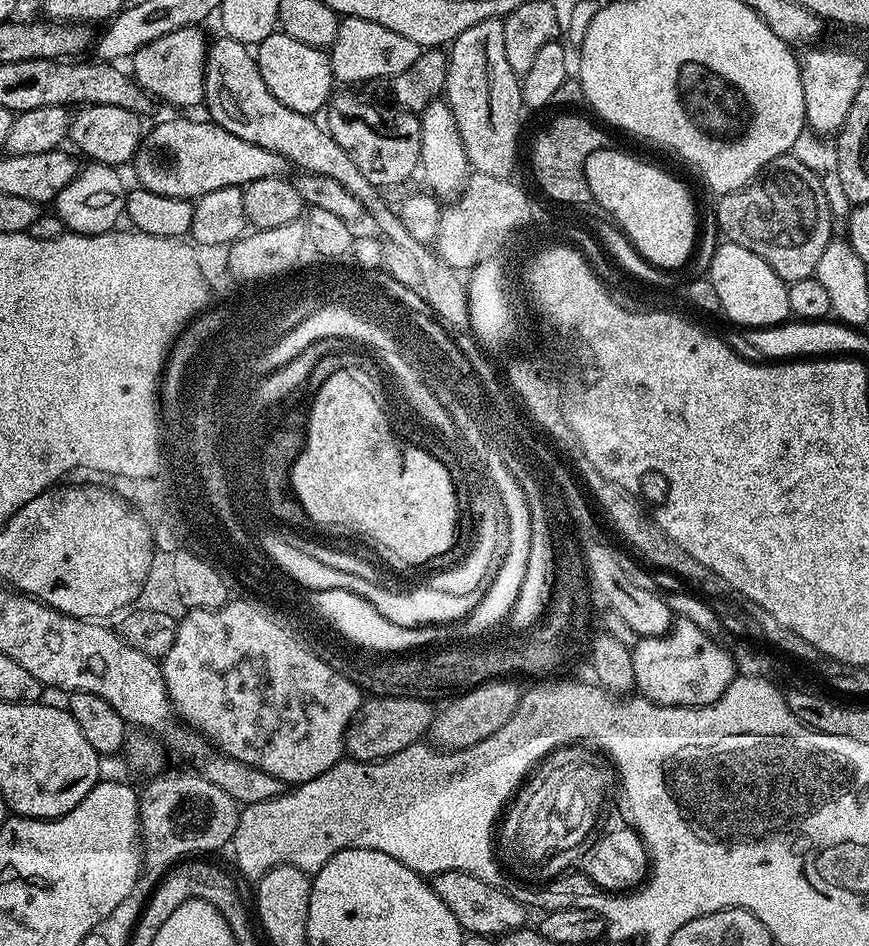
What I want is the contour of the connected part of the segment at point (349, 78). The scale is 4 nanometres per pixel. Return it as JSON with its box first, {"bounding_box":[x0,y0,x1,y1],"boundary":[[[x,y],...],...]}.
{"bounding_box":[330,16,421,85],"boundary":[[[346,16],[341,19],[338,34],[330,49],[332,78],[337,85],[364,84],[367,80],[388,82],[393,76],[410,70],[410,66],[414,66],[414,62],[420,57],[421,51],[417,44],[410,42],[410,38],[402,38],[402,34],[386,30],[386,26],[378,22]]]}

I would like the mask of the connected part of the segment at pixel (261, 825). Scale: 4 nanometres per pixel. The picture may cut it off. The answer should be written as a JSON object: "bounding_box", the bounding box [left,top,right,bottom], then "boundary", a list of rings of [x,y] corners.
{"bounding_box":[230,713,556,886],"boundary":[[[514,713],[506,722],[506,726],[502,726],[497,732],[490,734],[490,738],[482,738],[482,742],[478,742],[469,748],[441,750],[431,743],[421,742],[406,746],[406,750],[398,750],[398,754],[390,754],[384,760],[360,761],[351,758],[341,758],[337,764],[330,766],[330,770],[326,770],[326,774],[318,774],[318,778],[314,778],[310,782],[295,785],[291,790],[283,792],[281,796],[275,796],[266,802],[245,804],[240,808],[238,826],[234,830],[230,845],[230,853],[232,852],[233,858],[236,859],[236,868],[249,882],[259,880],[261,876],[265,876],[271,868],[279,864],[289,864],[303,872],[315,874],[330,857],[342,850],[347,848],[369,848],[370,850],[378,850],[382,854],[390,854],[390,858],[402,862],[410,870],[420,873],[425,878],[434,877],[439,872],[465,872],[466,874],[474,874],[474,878],[482,878],[486,882],[500,886],[502,885],[502,879],[492,864],[489,855],[488,827],[490,827],[490,817],[495,815],[495,808],[499,807],[499,801],[503,799],[508,789],[522,779],[521,772],[530,767],[532,760],[548,756],[549,753],[556,750],[553,744],[544,744],[544,755],[541,752],[536,752],[536,750],[530,750],[526,732],[528,732],[528,722],[522,720],[518,713]]]}

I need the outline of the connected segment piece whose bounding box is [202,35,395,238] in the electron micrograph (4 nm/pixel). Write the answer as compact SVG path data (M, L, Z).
M221 35L219 39L207 45L204 57L202 104L203 107L208 107L207 119L246 142L277 152L289 165L296 167L297 164L305 173L329 176L334 178L334 182L346 186L346 190L350 190L354 198L362 198L370 221L371 235L380 238L380 216L391 216L395 213L395 209L384 196L376 200L382 194L381 189L371 184L366 174L362 174L362 170L354 166L346 150L342 150L342 146L334 142L323 123L315 124L312 116L303 116L300 112L282 106L270 94L266 82L262 82L260 67L257 66L249 45L240 44L226 35Z

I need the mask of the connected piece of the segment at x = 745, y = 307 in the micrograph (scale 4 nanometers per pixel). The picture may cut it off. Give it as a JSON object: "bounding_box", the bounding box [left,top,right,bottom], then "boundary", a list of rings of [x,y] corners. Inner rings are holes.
{"bounding_box":[706,242,789,329],"boundary":[[[720,242],[706,272],[718,294],[719,311],[725,312],[736,324],[749,324],[749,329],[767,328],[789,319],[788,284],[772,271],[772,267],[746,246]]]}

